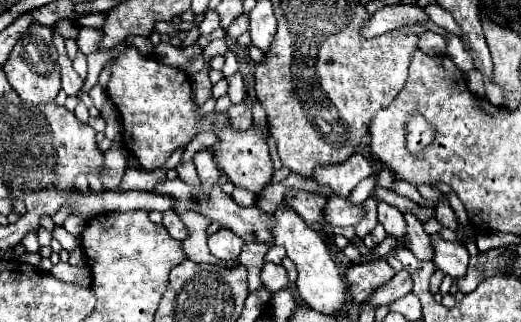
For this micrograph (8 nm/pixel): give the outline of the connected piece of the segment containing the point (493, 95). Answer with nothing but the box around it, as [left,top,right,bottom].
[485,79,503,105]

